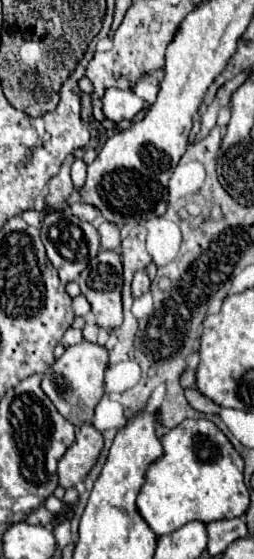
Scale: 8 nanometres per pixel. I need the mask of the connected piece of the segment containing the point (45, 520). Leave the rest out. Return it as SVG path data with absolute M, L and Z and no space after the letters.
M39 506L35 512L31 512L27 516L27 524L41 524L41 526L51 526L51 520L53 520L53 514L45 508L45 506Z

